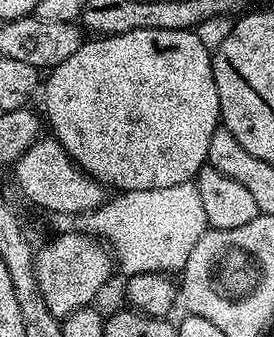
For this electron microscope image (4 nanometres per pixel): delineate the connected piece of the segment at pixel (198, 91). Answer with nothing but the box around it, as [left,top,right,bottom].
[42,30,221,192]

